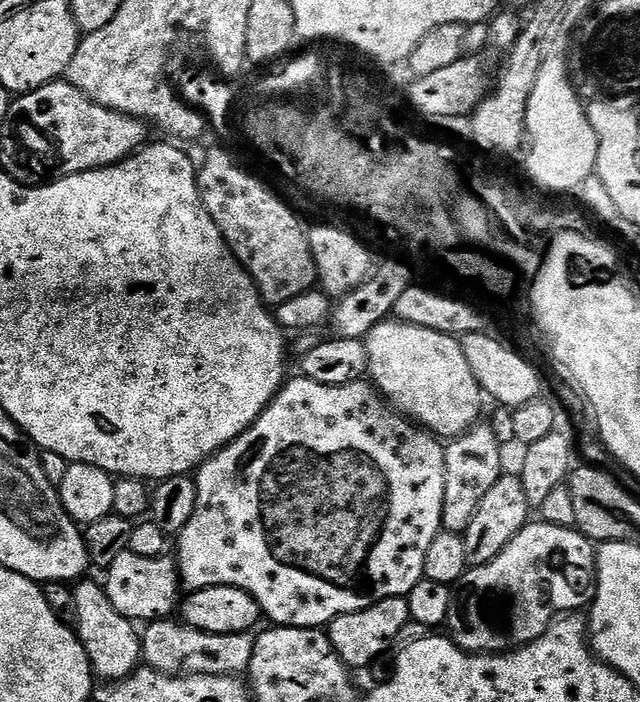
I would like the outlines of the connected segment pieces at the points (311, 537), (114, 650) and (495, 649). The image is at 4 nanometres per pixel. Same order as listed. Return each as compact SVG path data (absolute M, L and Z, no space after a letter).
M303 374L297 375L297 380L289 379L251 428L227 444L211 460L204 461L195 473L198 502L190 522L186 522L178 534L179 583L183 587L185 584L188 592L214 586L234 586L246 590L246 594L258 602L267 619L269 616L271 623L281 628L323 629L334 618L366 610L374 606L374 602L382 602L382 598L407 597L408 592L425 579L426 550L430 550L430 542L434 542L442 530L446 494L444 449L445 445L433 433L421 430L397 412L371 383L363 379L342 386L322 386L322 382L307 380Z
M84 578L72 588L74 606L76 607L76 623L74 631L80 637L86 650L92 671L101 681L115 682L125 680L136 671L142 660L142 636L137 625L127 620L110 602L103 583Z
M529 522L525 524L524 529L522 529L493 560L477 568L469 568L468 571L464 573L464 577L460 579L458 595L455 597L452 609L448 612L448 619L446 621L446 628L449 628L447 631L450 633L451 640L453 640L462 651L477 654L503 654L505 652L515 652L517 648L525 648L530 641L536 640L541 634L548 631L561 614L572 614L580 610L576 608L587 609L589 605L591 605L596 590L597 551L597 545L589 540L588 537L583 536L575 527L563 528L562 526L554 526L553 524L543 522Z

